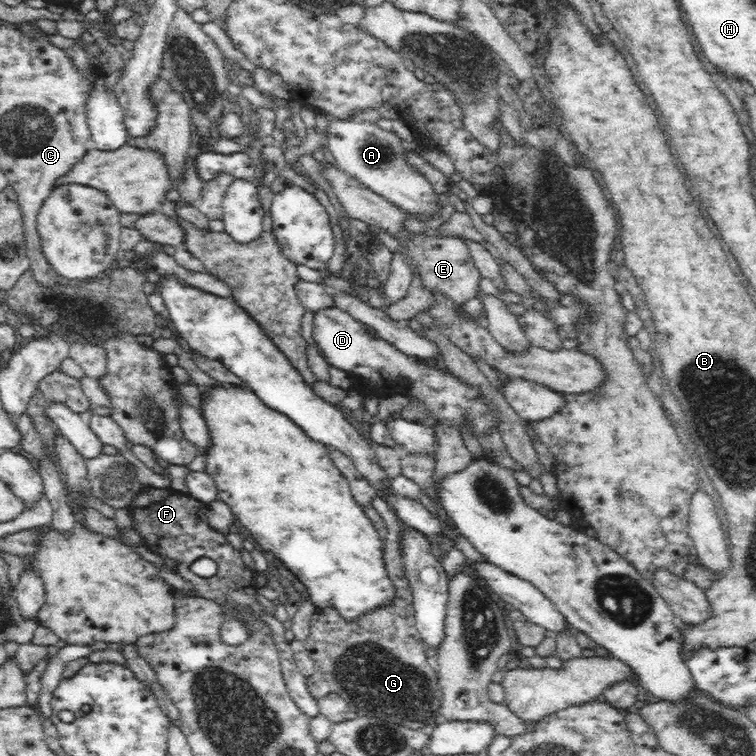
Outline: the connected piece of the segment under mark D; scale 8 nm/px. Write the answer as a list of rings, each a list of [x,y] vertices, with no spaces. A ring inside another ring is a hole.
[[[320,308],[313,313],[314,328],[313,338],[326,356],[326,361],[345,370],[351,377],[361,376],[363,385],[365,380],[371,384],[369,393],[377,393],[379,396],[396,392],[405,394],[412,399],[423,400],[427,407],[436,414],[436,420],[450,420],[458,428],[462,424],[462,416],[468,418],[472,430],[476,436],[484,436],[490,432],[490,426],[496,426],[494,416],[490,414],[490,408],[482,402],[476,388],[462,384],[458,378],[450,376],[448,372],[442,372],[438,368],[430,368],[426,364],[418,364],[414,358],[408,358],[407,354],[399,350],[387,340],[373,337],[365,326],[352,318],[347,312],[336,308]]]

